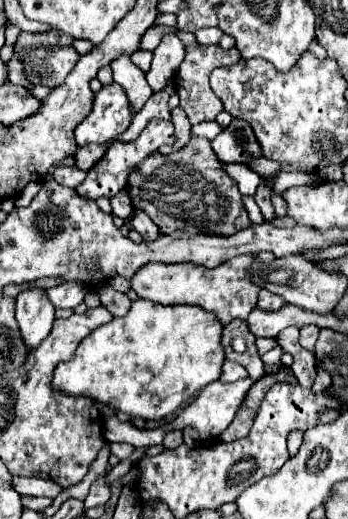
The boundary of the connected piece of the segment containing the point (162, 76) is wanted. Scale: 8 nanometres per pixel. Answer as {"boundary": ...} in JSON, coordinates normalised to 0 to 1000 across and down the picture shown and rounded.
{"boundary":[[[480,64],[463,71],[463,83],[440,98],[440,121],[434,137],[422,141],[422,160],[440,175],[474,171],[480,156],[497,152],[497,137],[509,125],[520,125],[520,114],[532,106],[526,83],[509,75],[503,64]]]}

